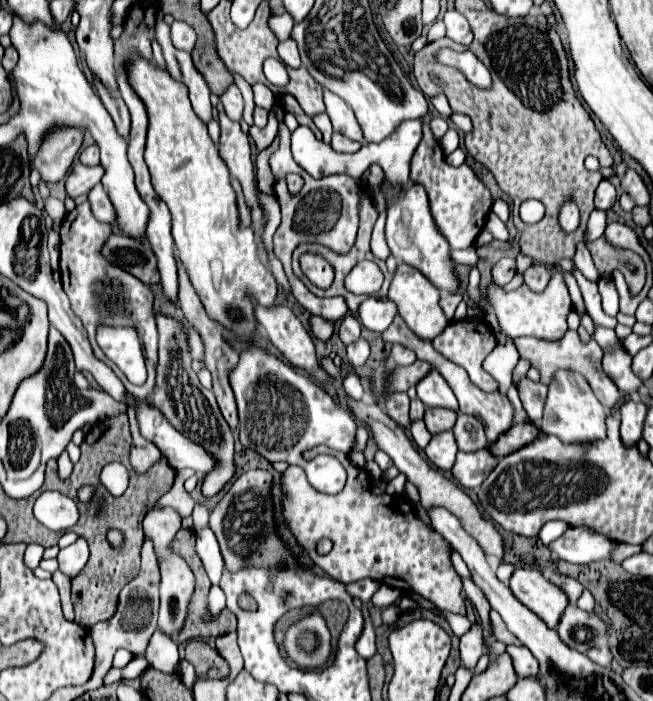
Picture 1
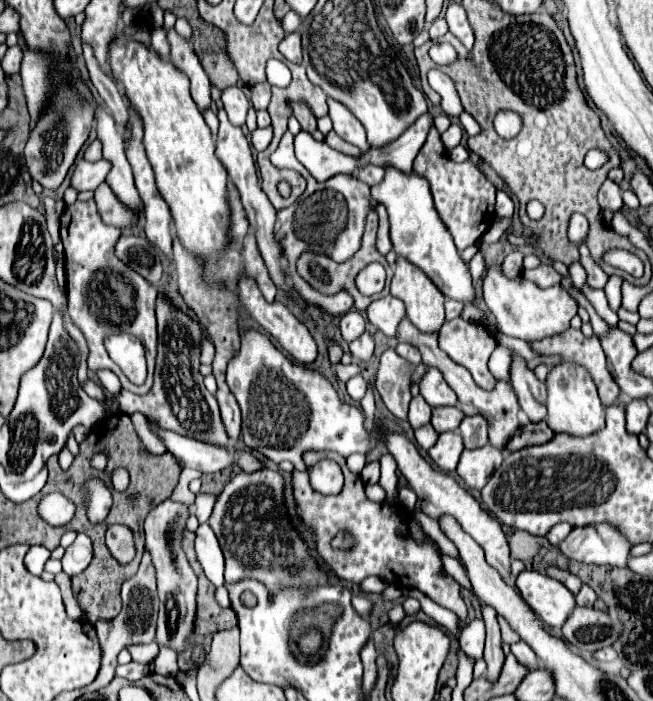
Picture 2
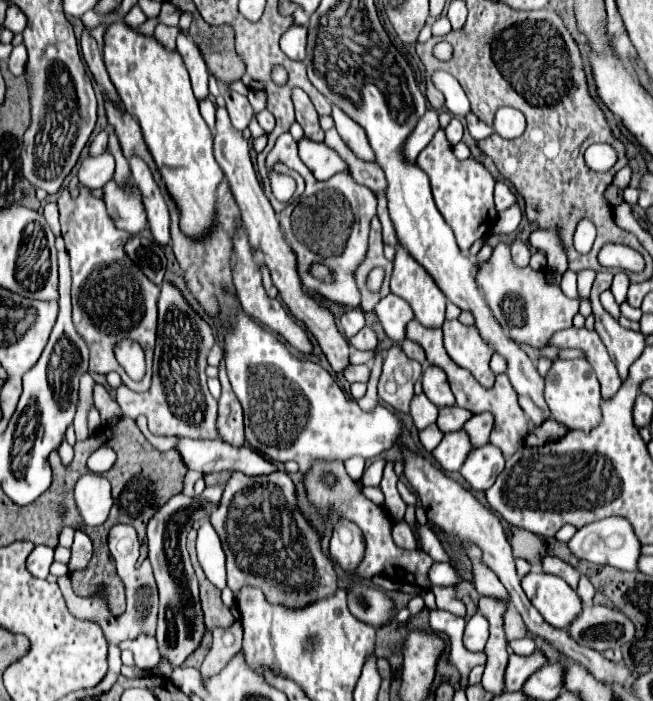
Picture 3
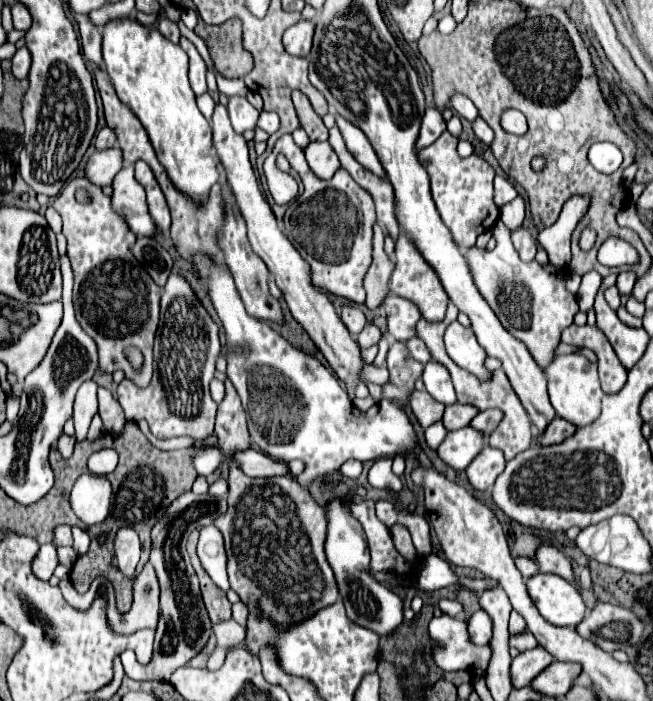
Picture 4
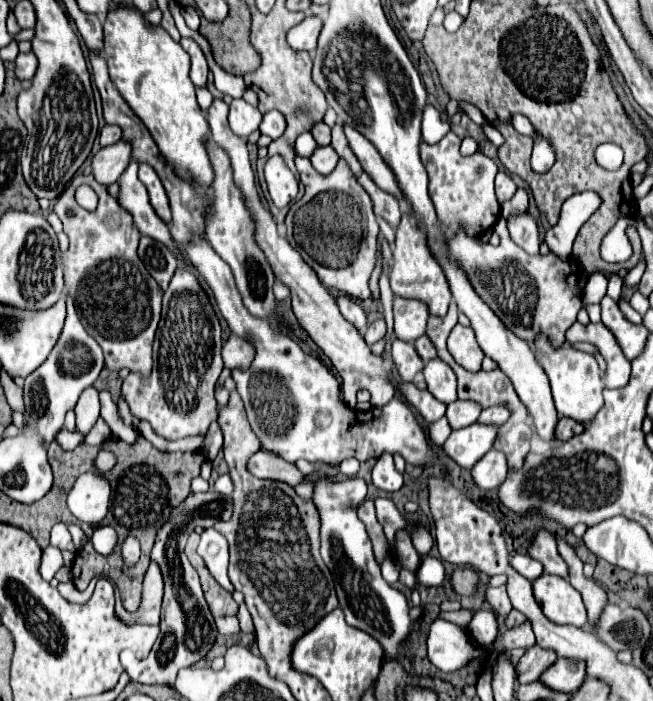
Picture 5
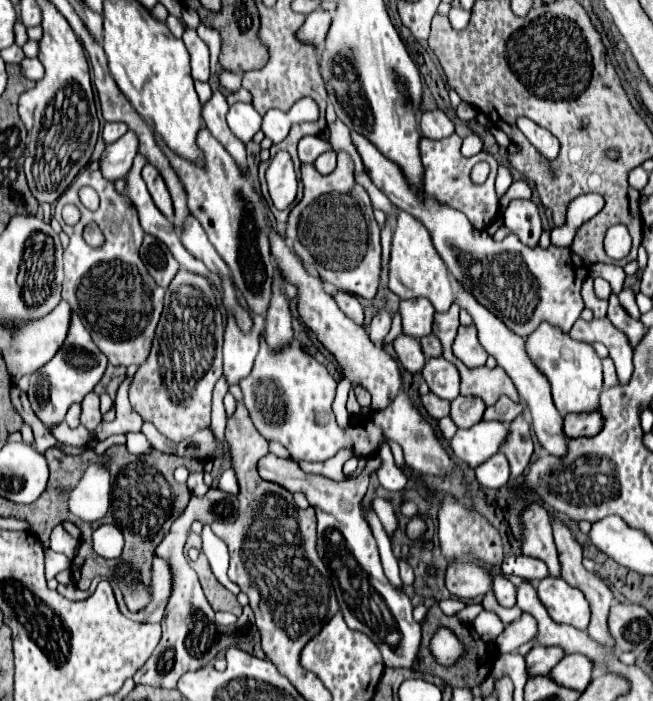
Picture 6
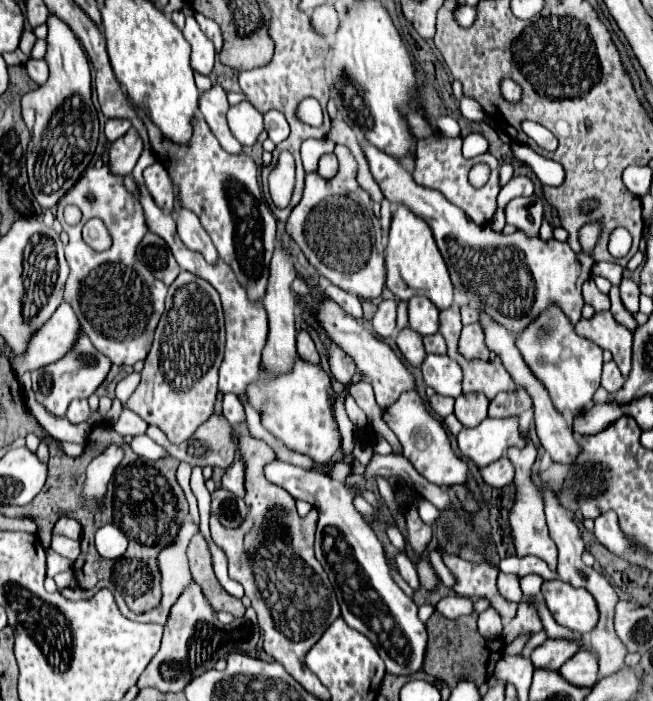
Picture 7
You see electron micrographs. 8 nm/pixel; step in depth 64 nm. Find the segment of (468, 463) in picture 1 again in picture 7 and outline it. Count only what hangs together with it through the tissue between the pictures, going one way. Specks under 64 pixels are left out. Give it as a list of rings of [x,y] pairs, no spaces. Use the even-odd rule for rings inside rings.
[[[504,456],[496,460],[496,464],[490,464],[488,468],[482,470],[482,478],[486,484],[494,488],[502,488],[514,482],[514,464]]]

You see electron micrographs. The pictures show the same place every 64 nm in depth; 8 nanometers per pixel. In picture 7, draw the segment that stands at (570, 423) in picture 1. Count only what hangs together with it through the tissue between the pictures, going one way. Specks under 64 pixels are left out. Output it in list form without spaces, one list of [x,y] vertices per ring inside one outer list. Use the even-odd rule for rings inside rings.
[[[550,304],[544,312],[538,314],[518,336],[516,348],[520,350],[524,362],[532,370],[532,374],[542,382],[548,390],[554,408],[562,416],[572,416],[580,408],[588,406],[594,392],[600,386],[602,374],[602,348],[588,338],[576,334],[570,318],[560,310],[558,304]]]

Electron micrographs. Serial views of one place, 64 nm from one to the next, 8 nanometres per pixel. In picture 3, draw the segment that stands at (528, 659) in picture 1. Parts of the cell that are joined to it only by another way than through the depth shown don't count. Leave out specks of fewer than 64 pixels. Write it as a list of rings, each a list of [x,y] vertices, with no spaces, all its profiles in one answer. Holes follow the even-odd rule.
[[[526,636],[526,638],[520,638],[520,640],[512,640],[510,646],[512,646],[512,650],[516,654],[528,656],[528,654],[532,654],[536,650],[536,640],[532,636]]]

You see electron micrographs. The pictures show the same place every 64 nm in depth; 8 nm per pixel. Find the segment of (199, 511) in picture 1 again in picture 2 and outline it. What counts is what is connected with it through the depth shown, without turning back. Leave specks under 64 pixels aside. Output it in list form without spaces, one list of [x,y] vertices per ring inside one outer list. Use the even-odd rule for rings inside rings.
[[[198,494],[198,496],[196,496],[194,510],[196,510],[196,516],[198,516],[200,524],[202,524],[202,522],[208,522],[210,512],[212,512],[212,508],[214,508],[214,504],[216,504],[216,498],[218,498],[216,494]]]

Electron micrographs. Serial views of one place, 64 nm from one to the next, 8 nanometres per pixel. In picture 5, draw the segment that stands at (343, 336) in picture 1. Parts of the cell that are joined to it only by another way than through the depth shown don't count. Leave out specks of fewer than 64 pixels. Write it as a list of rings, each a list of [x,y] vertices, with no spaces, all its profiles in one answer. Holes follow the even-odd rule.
[[[338,296],[336,302],[338,302],[338,308],[340,308],[342,316],[346,316],[348,322],[352,322],[360,332],[364,332],[364,328],[366,328],[366,314],[364,314],[364,310],[348,296]]]

